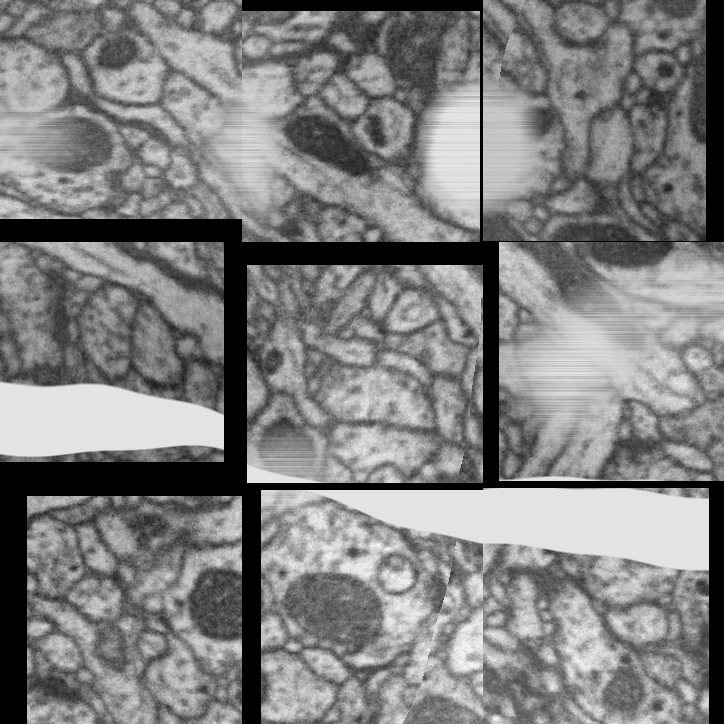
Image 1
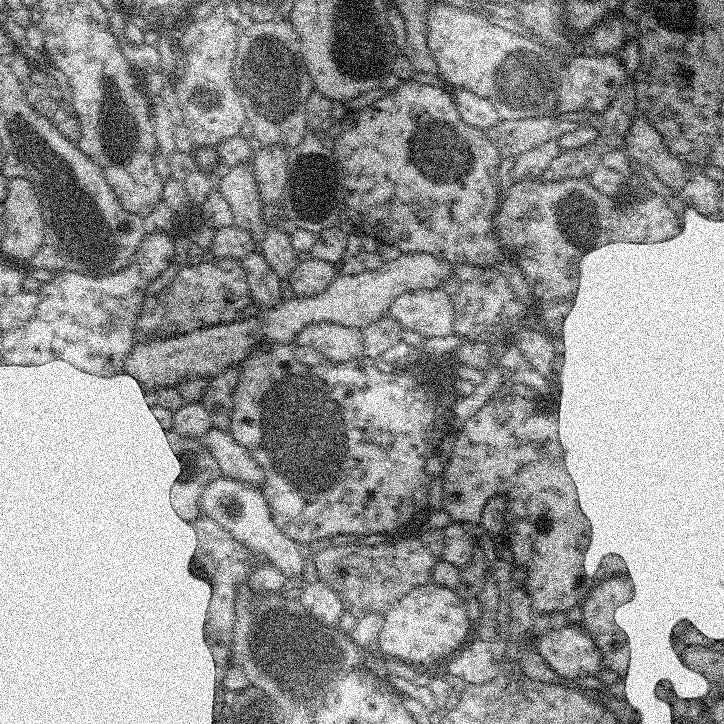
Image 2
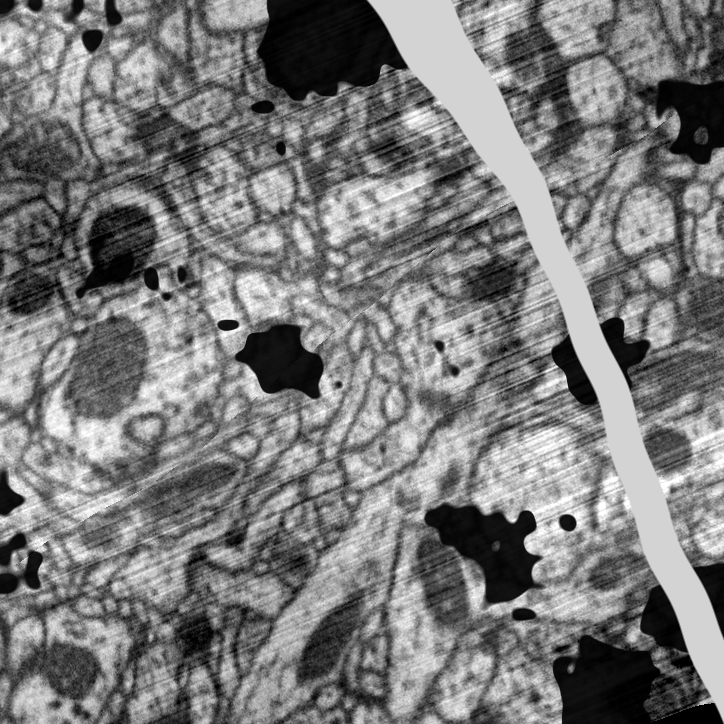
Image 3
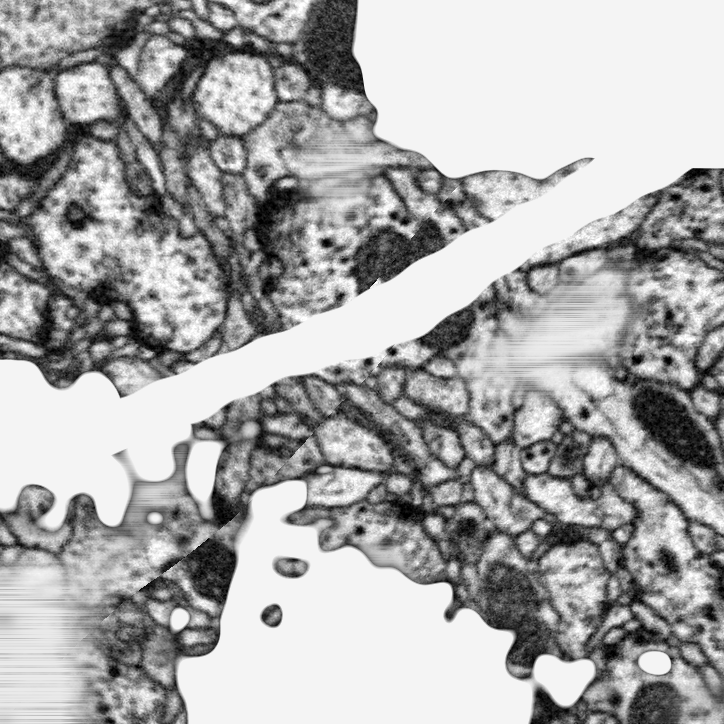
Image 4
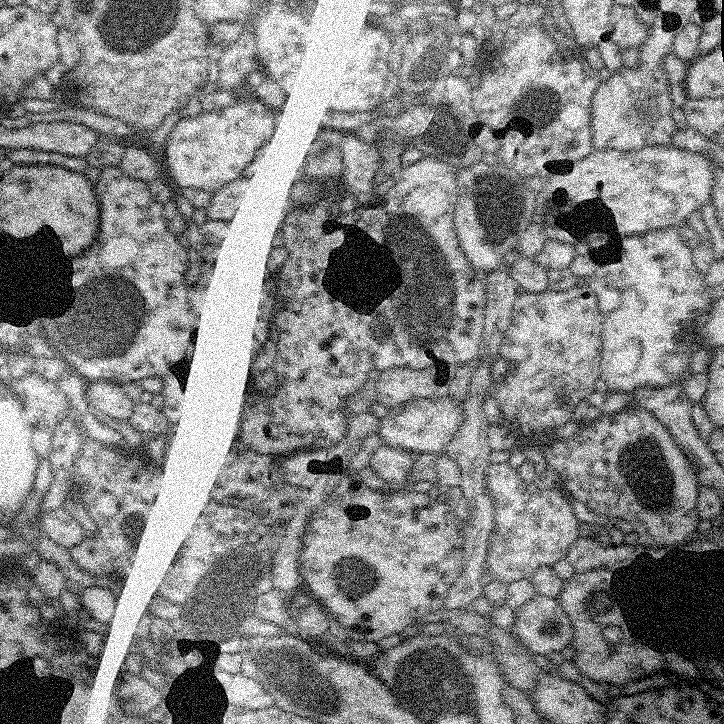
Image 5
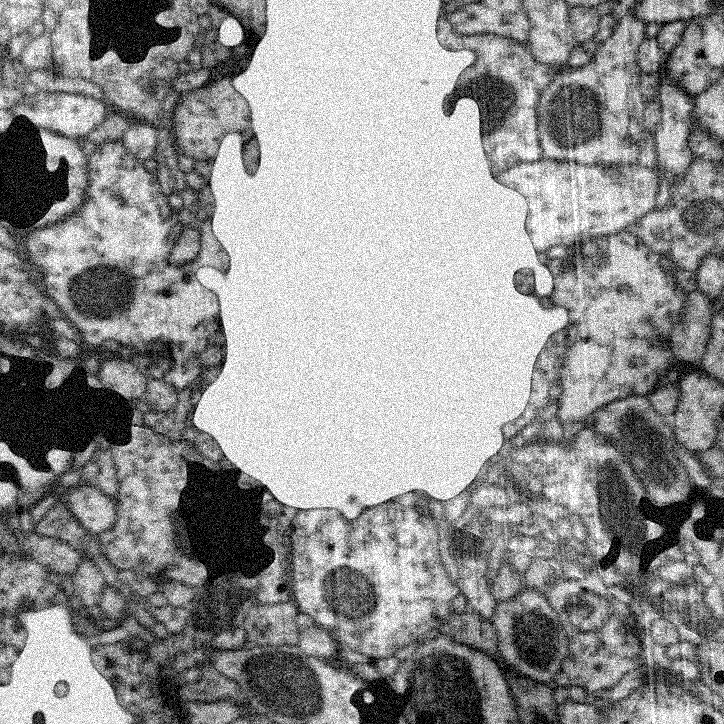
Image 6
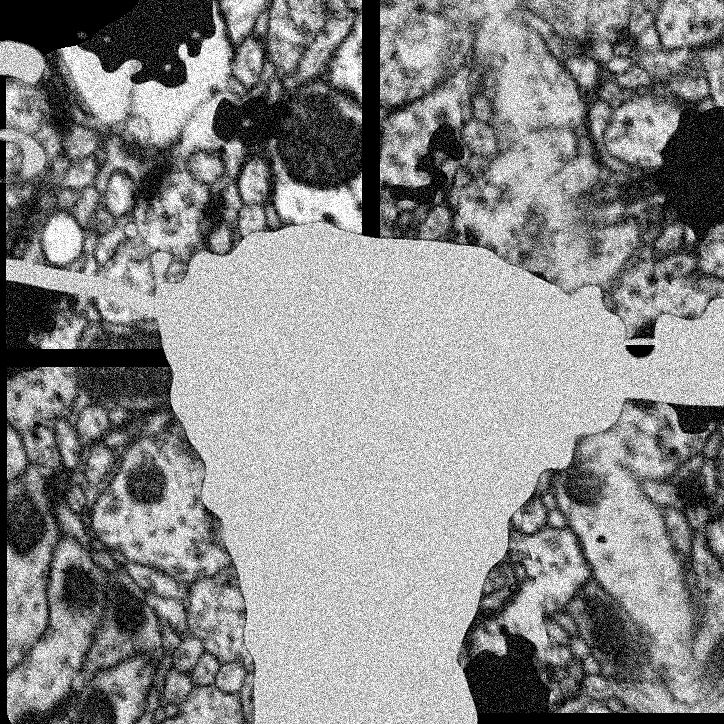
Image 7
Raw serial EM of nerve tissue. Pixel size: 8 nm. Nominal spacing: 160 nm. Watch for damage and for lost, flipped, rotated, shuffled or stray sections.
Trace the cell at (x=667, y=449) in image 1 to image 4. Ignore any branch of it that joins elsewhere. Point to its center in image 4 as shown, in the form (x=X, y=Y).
(x=609, y=510)

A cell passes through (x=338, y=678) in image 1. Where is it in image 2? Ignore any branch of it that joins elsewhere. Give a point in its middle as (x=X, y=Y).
(x=476, y=111)

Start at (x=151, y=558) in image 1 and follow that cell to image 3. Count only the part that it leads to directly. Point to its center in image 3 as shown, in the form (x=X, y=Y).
(x=236, y=339)

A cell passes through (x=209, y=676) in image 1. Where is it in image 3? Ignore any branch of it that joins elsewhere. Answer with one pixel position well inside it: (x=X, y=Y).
(x=32, y=224)

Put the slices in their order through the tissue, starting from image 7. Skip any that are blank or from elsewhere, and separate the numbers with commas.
7, 5, 6, 2, 4, 3, 1

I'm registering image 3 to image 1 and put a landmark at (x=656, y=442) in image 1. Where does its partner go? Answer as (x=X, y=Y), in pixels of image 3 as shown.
(x=239, y=654)

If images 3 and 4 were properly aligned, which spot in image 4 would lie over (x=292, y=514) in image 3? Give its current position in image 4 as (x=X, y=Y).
(x=528, y=456)

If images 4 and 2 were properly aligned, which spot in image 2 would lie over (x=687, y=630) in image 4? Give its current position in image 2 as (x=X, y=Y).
(x=108, y=34)

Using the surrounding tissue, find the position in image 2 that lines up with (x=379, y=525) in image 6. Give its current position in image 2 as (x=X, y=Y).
(x=397, y=210)

